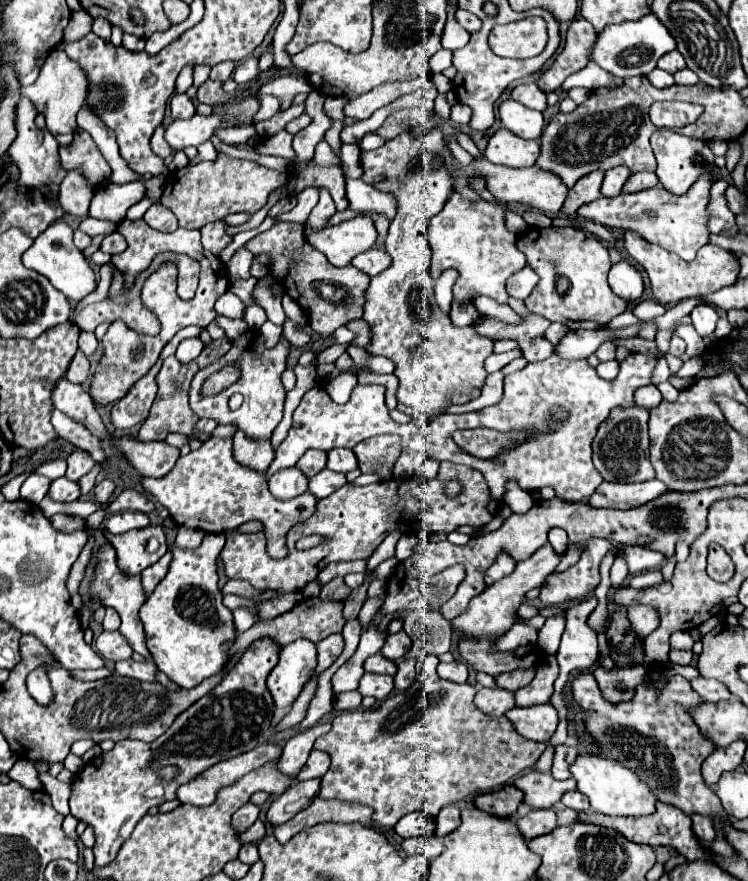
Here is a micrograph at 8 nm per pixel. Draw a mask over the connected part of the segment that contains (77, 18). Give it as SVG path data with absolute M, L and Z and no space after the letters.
M79 10L71 14L71 20L67 28L63 30L63 40L73 42L73 40L83 38L87 32L91 32L91 16L85 14L85 10Z

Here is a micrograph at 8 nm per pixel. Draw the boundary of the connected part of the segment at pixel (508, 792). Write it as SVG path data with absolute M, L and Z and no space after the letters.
M505 786L503 790L473 798L473 804L479 810L485 810L495 816L513 816L521 802L523 802L523 794L515 786Z

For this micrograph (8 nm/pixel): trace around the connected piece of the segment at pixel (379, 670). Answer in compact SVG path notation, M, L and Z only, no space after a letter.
M373 654L373 656L365 662L365 672L375 672L375 674L389 674L389 676L395 676L397 666L395 666L395 662L387 660L385 656Z

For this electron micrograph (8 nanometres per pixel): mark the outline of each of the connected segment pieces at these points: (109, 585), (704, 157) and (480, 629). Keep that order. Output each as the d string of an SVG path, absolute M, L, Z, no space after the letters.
M103 544L97 552L97 568L95 568L95 574L93 574L93 580L89 584L89 596L93 602L103 602L103 606L113 606L119 614L121 614L121 625L119 631L127 640L129 644L133 646L135 652L143 654L145 658L149 658L149 650L145 646L145 634L143 634L143 622L139 620L139 608L141 604L145 602L145 592L143 592L143 586L141 586L141 576L127 576L123 574L123 570L117 566L117 552L111 544Z
M659 130L657 134L651 136L651 148L655 152L657 158L657 176L661 180L661 184L673 192L673 194L685 194L689 190L689 186L705 172L705 170L713 170L713 152L709 150L709 146L701 140L695 138L687 138L681 136L677 132L671 130Z
M545 544L541 550L537 550L529 560L519 562L515 566L515 570L505 576L503 580L495 582L493 586L487 586L477 598L473 598L465 610L465 614L461 614L459 618L453 620L453 628L457 628L461 634L465 636L499 636L503 632L507 632L513 624L515 624L515 616L517 616L517 608L521 606L521 602L525 600L525 594L537 586L541 586L547 578L549 572L555 570L555 566L561 562L561 556L557 556L551 548L551 544Z

